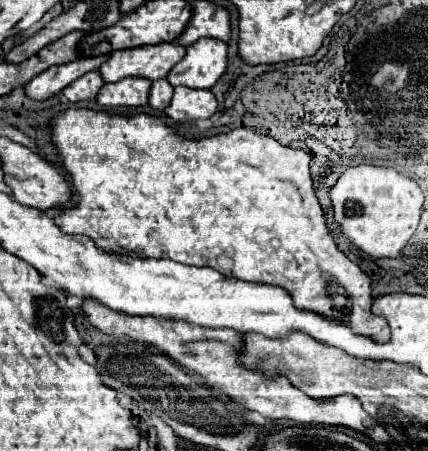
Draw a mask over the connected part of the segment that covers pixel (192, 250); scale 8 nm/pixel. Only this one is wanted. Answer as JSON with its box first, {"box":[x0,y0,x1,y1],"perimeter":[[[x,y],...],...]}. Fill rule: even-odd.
{"box":[52,109,390,343],"perimeter":[[[68,109],[60,115],[56,115],[52,123],[52,141],[62,157],[64,167],[72,175],[74,189],[80,195],[80,203],[72,209],[64,209],[62,215],[58,215],[54,221],[56,225],[70,235],[86,235],[90,237],[96,247],[100,247],[106,253],[114,255],[130,255],[130,257],[140,257],[140,259],[174,259],[184,265],[194,265],[194,267],[212,267],[218,273],[224,273],[226,277],[236,277],[240,281],[252,281],[252,283],[266,283],[266,285],[276,285],[282,287],[286,293],[290,293],[294,307],[296,309],[308,309],[312,313],[318,313],[330,321],[344,323],[348,325],[354,333],[370,337],[376,343],[390,341],[390,329],[386,325],[386,319],[380,315],[372,313],[372,281],[370,277],[356,265],[352,263],[334,243],[326,219],[322,215],[322,207],[318,203],[318,197],[312,189],[312,177],[310,177],[310,157],[304,151],[296,151],[290,147],[280,145],[276,139],[270,135],[262,135],[252,129],[234,129],[224,135],[214,135],[206,137],[200,141],[186,141],[178,137],[170,127],[166,127],[160,119],[152,115],[134,115],[134,117],[122,117],[122,115],[108,115],[108,113],[96,113],[90,109]],[[328,287],[338,287],[338,291],[328,291]]]}

